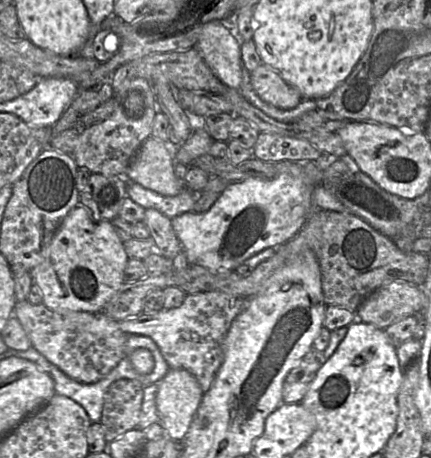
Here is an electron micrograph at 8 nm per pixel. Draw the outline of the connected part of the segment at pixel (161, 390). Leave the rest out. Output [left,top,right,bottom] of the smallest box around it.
[156,369,203,440]

